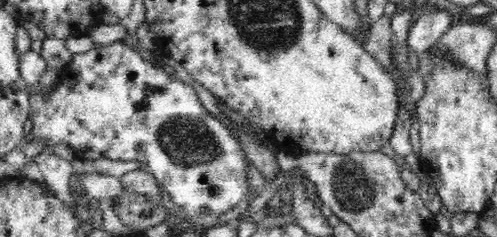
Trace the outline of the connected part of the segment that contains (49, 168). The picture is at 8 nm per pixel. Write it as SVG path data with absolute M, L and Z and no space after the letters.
M45 148L40 154L36 154L32 161L39 167L46 186L50 190L53 189L52 192L55 193L55 196L70 206L70 210L72 210L72 205L78 201L77 198L72 198L70 195L70 176L72 176L76 163L64 160L57 154L48 152Z

